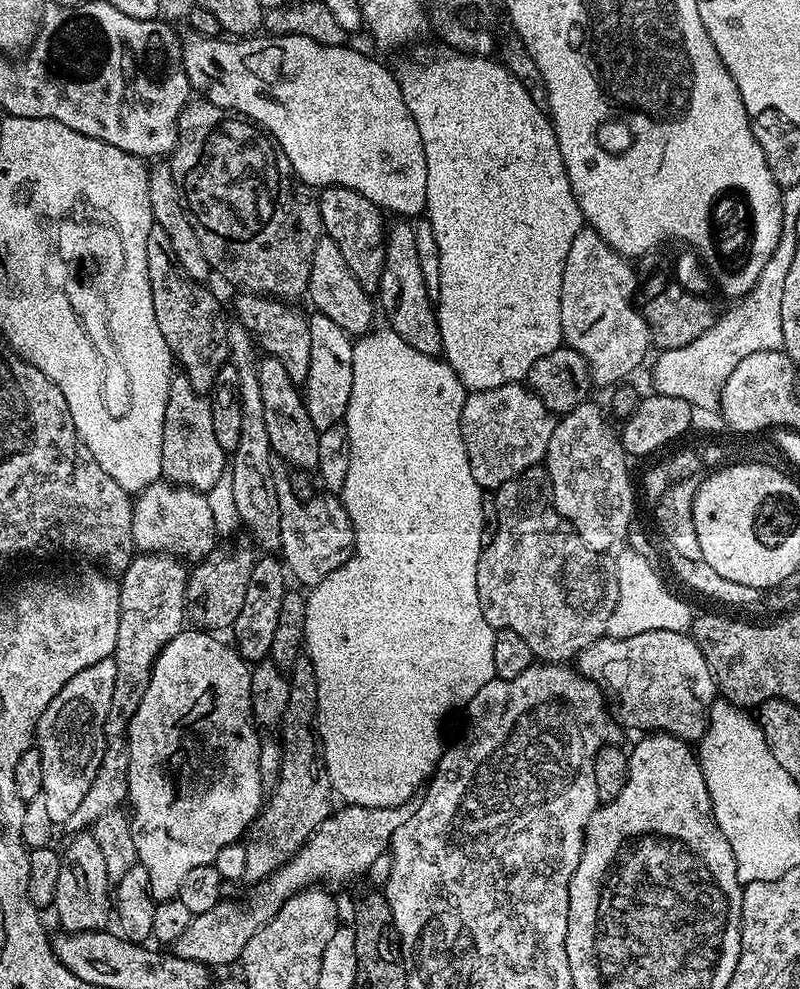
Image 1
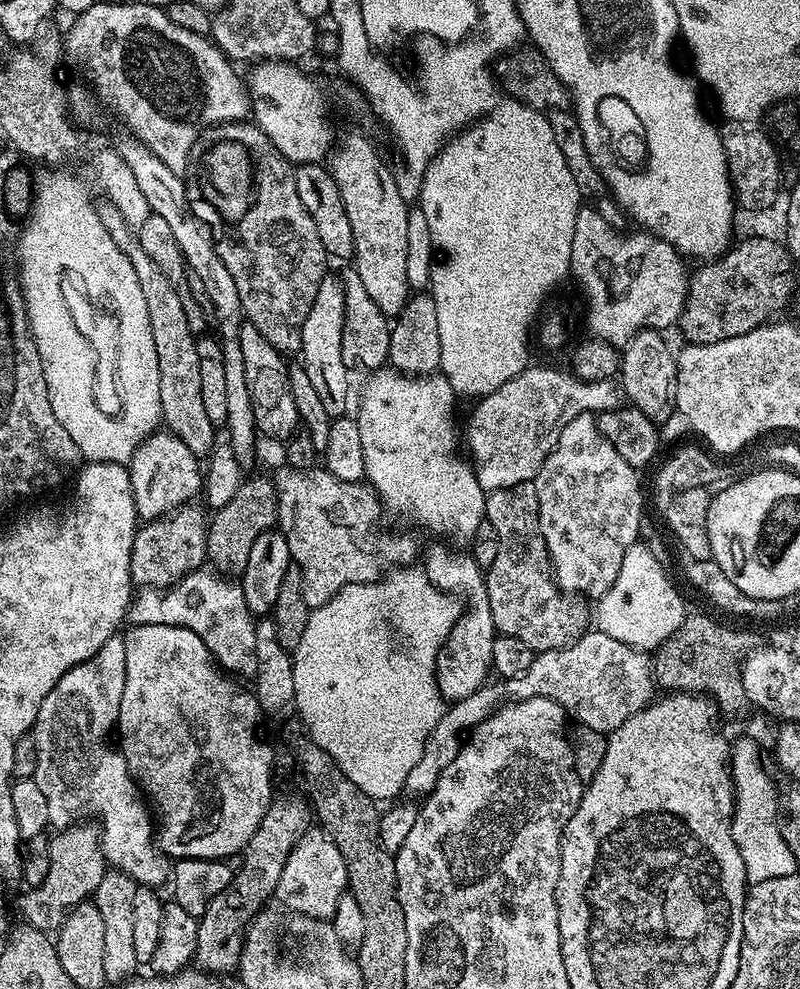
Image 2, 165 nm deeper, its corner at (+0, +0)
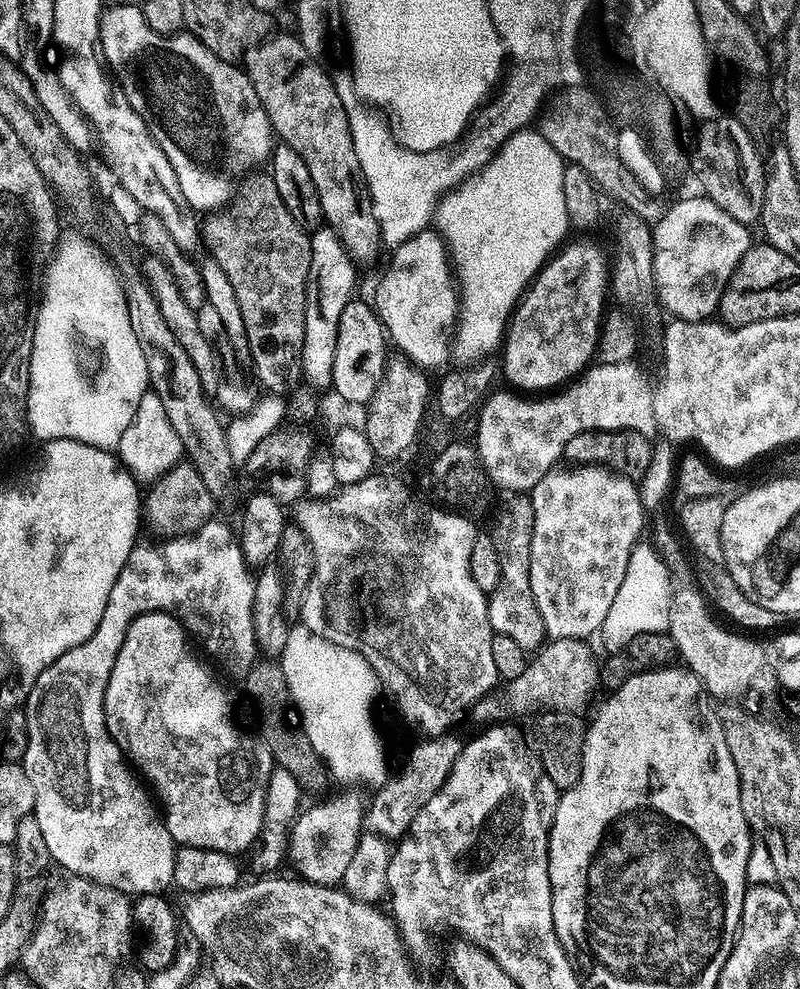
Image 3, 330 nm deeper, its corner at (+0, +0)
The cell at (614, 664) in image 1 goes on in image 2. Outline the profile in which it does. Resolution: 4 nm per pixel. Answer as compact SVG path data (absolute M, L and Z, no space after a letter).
M595 630L585 631L583 636L564 648L537 654L530 670L526 670L520 680L492 683L485 682L481 688L474 690L474 694L466 694L466 698L451 701L445 707L442 718L438 718L438 726L434 726L434 730L428 735L422 758L418 758L414 770L406 774L405 793L432 792L438 778L442 778L442 770L446 770L446 766L450 766L450 762L458 758L466 733L478 727L505 702L535 696L550 698L558 702L558 706L562 706L571 719L573 716L577 725L610 734L618 726L622 726L626 718L642 710L654 699L654 677L649 653L637 651L626 646L626 642L618 642L618 638L610 638L610 634Z

